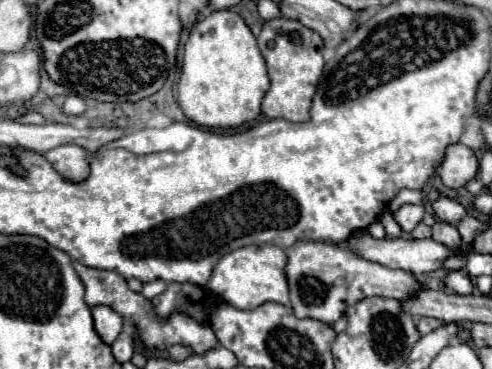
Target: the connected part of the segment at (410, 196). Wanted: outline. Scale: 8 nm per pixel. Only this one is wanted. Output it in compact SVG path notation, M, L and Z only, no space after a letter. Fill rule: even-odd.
M401 190L393 202L389 204L389 210L399 210L403 204L423 204L423 198L421 198L421 192L419 190Z

